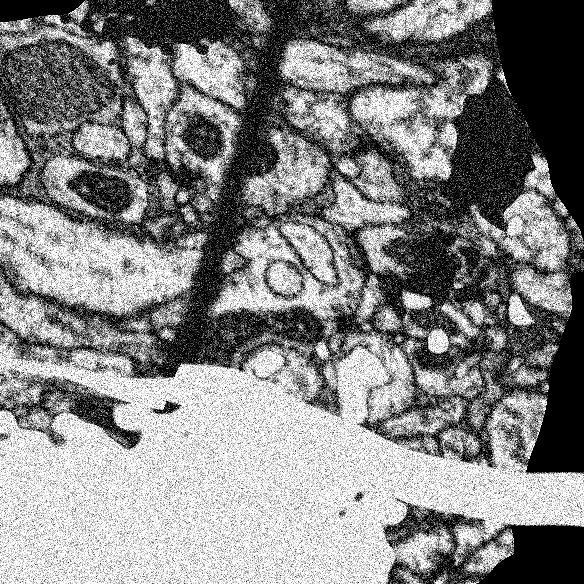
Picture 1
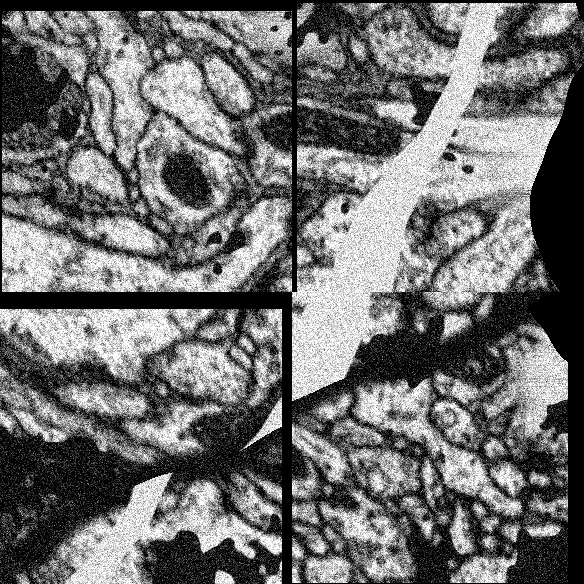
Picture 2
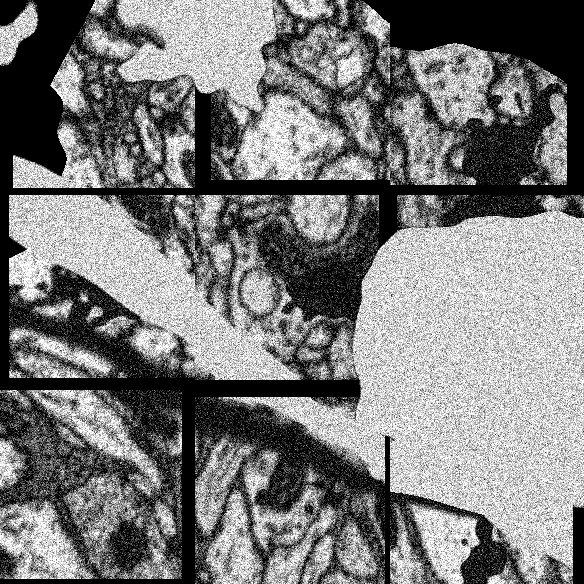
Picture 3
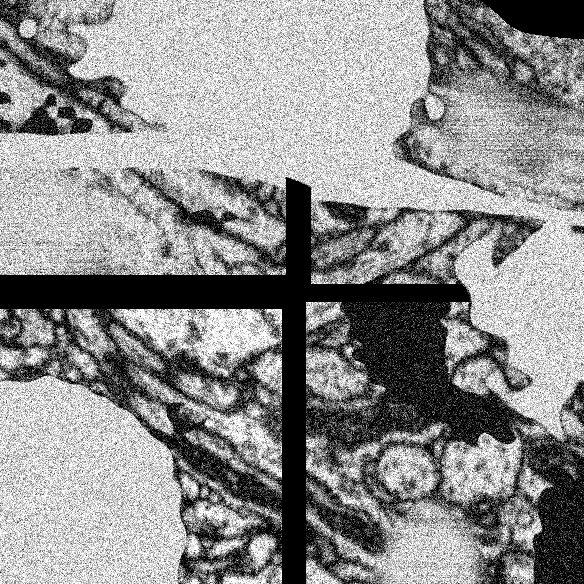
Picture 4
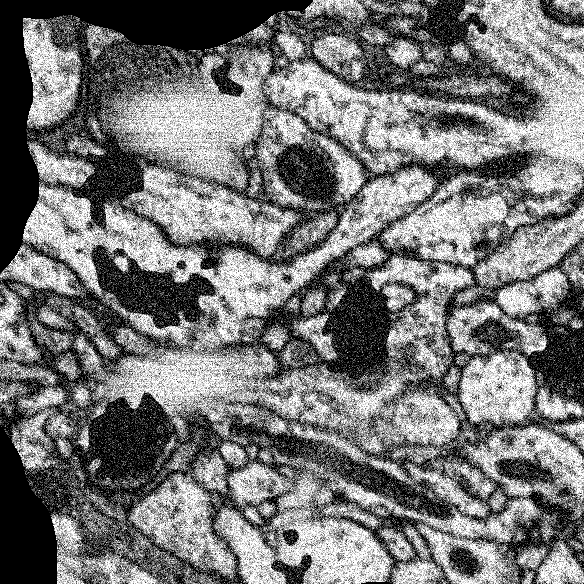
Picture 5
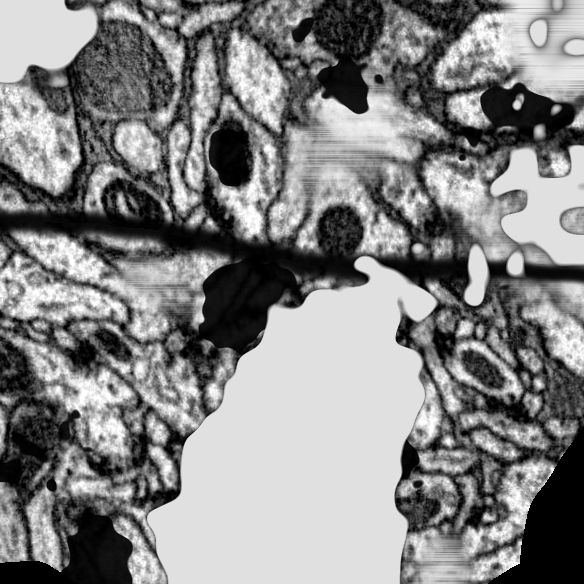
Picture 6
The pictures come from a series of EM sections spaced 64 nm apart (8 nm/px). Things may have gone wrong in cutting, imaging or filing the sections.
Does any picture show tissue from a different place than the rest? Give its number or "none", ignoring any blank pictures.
none

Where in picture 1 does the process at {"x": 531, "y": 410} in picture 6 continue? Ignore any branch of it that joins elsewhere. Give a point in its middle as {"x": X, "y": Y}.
{"x": 496, "y": 339}

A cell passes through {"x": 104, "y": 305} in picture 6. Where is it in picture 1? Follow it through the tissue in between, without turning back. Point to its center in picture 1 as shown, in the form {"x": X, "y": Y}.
{"x": 3, "y": 382}

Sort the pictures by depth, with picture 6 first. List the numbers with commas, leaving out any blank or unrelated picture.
6, 1, 3, 2, 4, 5

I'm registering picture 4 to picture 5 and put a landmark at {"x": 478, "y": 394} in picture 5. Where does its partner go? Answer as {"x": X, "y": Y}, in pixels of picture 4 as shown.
{"x": 465, "y": 459}

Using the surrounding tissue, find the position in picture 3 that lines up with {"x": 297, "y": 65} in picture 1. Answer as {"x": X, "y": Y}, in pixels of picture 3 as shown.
{"x": 123, "y": 437}

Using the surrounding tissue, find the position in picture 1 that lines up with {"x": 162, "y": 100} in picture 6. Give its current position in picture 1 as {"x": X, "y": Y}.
{"x": 109, "y": 96}

